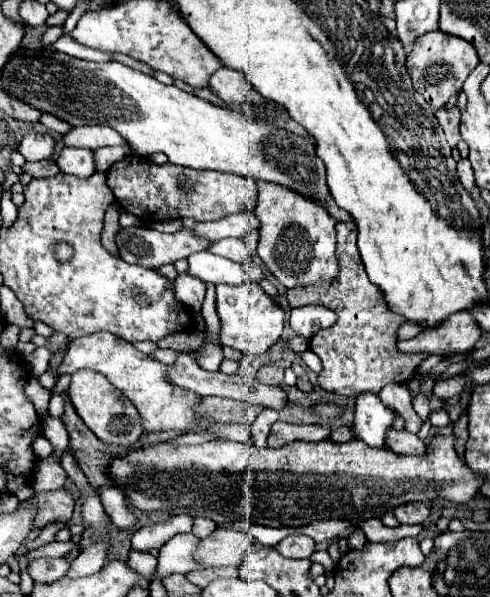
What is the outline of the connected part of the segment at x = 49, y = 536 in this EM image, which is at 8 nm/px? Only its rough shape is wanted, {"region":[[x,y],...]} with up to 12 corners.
{"region":[[63,523],[43,527],[37,539],[27,541],[27,549],[51,543]]}

